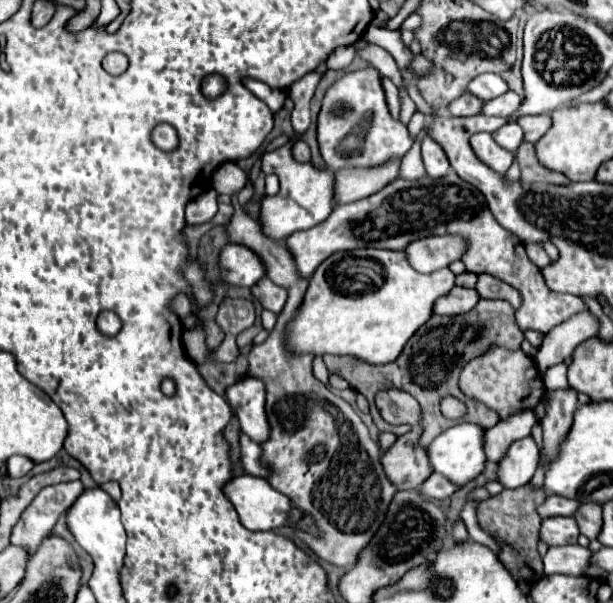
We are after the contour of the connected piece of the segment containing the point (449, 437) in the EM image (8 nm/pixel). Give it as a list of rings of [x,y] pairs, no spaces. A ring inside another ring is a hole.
[[[458,424],[446,432],[442,432],[430,446],[428,446],[428,458],[430,458],[430,466],[434,472],[440,472],[442,476],[446,476],[452,484],[466,484],[470,480],[474,480],[482,468],[484,468],[484,448],[482,448],[482,428],[474,426],[474,424]]]

